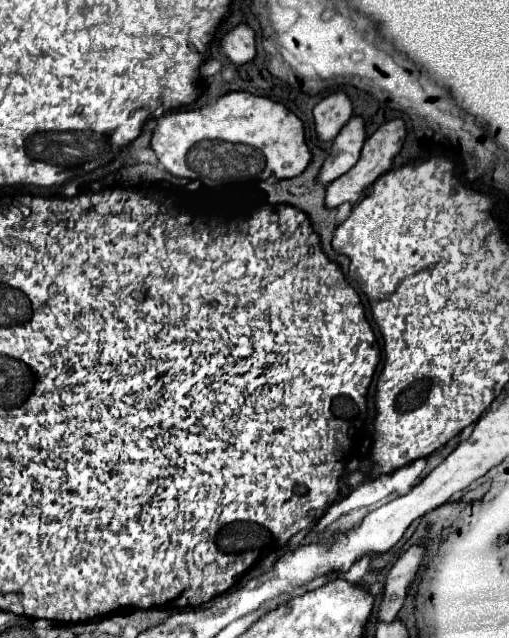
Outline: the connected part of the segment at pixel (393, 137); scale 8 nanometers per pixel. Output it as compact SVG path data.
M394 118L394 120L388 120L384 122L366 142L364 142L364 148L362 148L362 156L360 160L352 166L352 170L348 170L344 176L336 178L332 184L326 186L326 204L330 208L336 208L344 202L350 202L350 204L356 204L358 202L358 196L376 182L378 176L382 176L384 172L388 172L394 164L394 158L396 154L402 150L402 144L404 144L404 138L406 138L406 124L402 118Z

